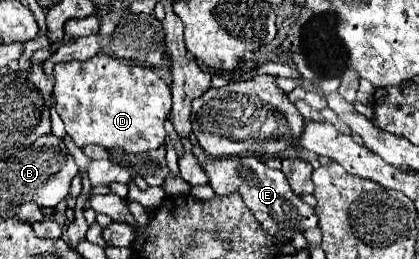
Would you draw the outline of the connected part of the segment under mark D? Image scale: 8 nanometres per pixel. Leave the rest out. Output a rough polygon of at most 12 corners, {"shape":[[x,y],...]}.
{"shape":[[98,54],[54,66],[56,110],[84,148],[164,144],[168,84]]}

